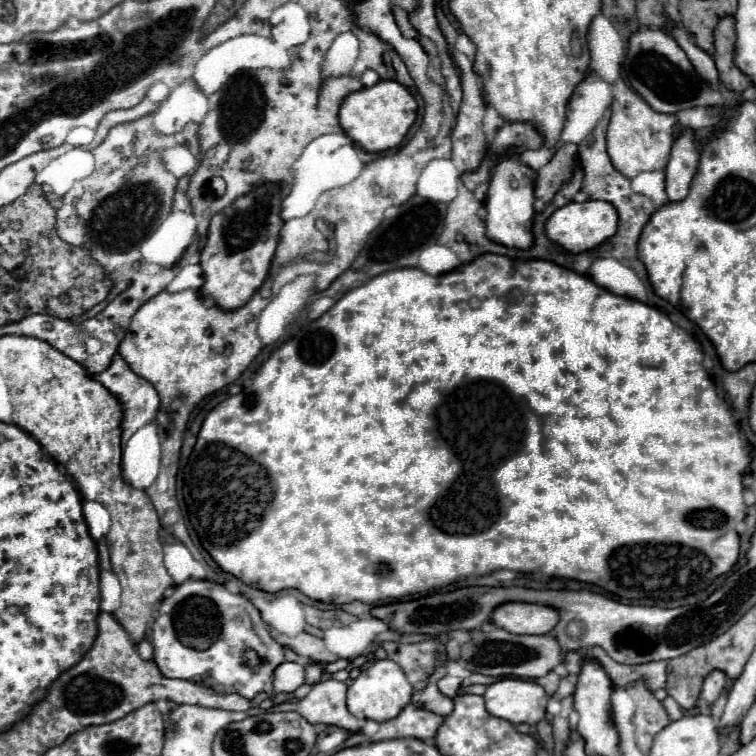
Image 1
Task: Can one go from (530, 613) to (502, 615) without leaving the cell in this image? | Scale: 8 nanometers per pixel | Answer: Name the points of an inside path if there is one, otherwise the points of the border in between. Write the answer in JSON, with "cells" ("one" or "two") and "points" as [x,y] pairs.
{"cells":"one","points":[[515,617]]}

